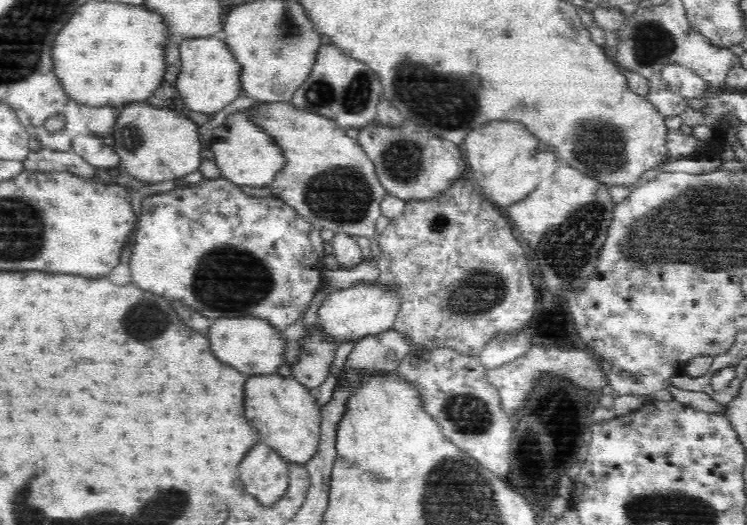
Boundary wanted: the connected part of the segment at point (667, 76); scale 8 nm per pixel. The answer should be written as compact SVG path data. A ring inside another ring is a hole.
M666 63L660 67L661 77L667 82L671 92L688 99L698 98L705 84L702 79L688 67L678 63Z

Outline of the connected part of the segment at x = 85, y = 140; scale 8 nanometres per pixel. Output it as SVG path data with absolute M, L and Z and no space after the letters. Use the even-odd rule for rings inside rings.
M80 134L71 146L88 164L97 168L112 169L119 165L119 158L110 145L104 145L101 137L93 134Z

